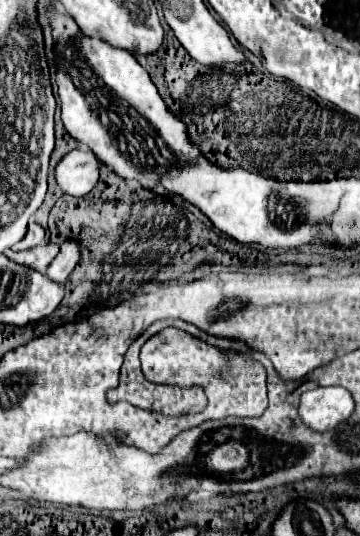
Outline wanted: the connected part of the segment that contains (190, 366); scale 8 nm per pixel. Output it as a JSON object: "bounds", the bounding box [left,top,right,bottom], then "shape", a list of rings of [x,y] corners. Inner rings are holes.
{"bounds":[140,328,266,398],"shape":[[[164,328],[146,340],[140,362],[146,368],[146,378],[158,384],[203,386],[206,396],[208,390],[230,390],[230,384],[246,384],[246,398],[266,398],[266,370],[249,353],[216,350],[180,328]]]}

